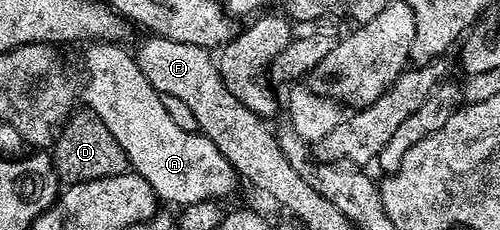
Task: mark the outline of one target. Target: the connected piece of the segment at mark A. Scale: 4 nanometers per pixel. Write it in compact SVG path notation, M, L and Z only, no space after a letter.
M92 42L84 52L84 68L88 77L82 80L82 100L88 103L87 111L97 116L114 134L114 140L122 146L131 171L137 172L156 192L161 201L169 200L175 206L193 204L203 200L216 200L220 196L228 196L236 188L238 175L209 137L200 132L187 132L177 126L170 114L166 114L166 106L162 106L162 95L146 80L142 70L136 64L135 55L131 51L120 48L116 42Z

